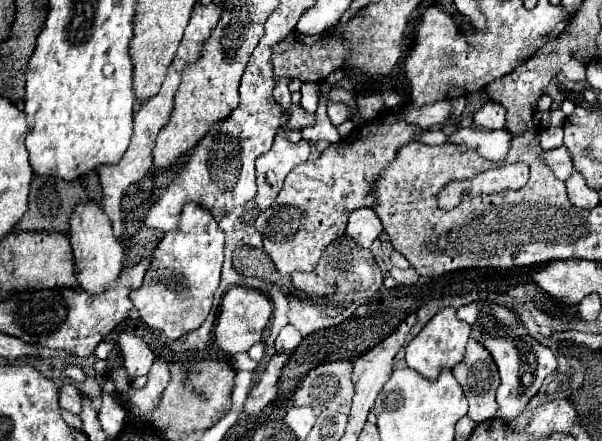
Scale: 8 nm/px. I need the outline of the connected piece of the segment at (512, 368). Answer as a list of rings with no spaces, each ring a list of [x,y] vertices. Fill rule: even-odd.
[[[488,300],[470,302],[466,306],[460,306],[456,312],[460,320],[470,324],[472,328],[470,338],[482,344],[498,366],[498,372],[500,372],[500,388],[496,392],[496,402],[500,408],[498,418],[506,422],[516,418],[524,410],[528,400],[540,390],[544,378],[558,368],[558,362],[552,350],[528,334],[526,326],[522,324],[522,320],[516,316],[514,310],[498,302],[488,302]]]

